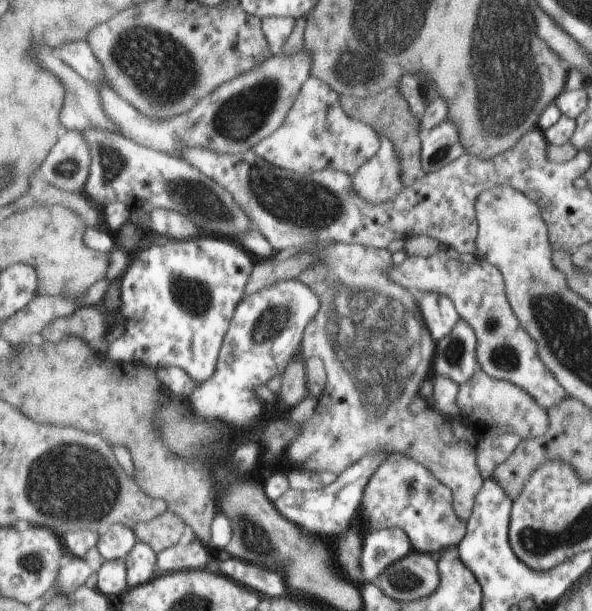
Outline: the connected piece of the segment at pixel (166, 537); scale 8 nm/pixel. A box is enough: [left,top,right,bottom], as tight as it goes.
[136,511,189,554]

